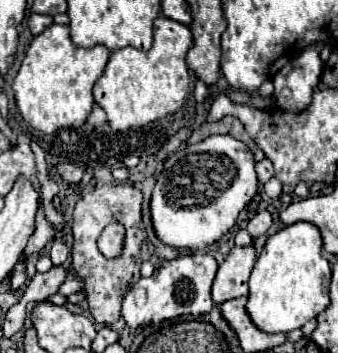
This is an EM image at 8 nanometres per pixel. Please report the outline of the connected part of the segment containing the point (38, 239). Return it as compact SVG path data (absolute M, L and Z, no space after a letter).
M40 209L38 215L36 215L36 231L34 235L30 237L28 241L28 247L26 247L26 257L30 257L32 253L42 253L44 251L44 245L52 239L58 239L62 237L62 231L56 231L44 217L44 211Z

